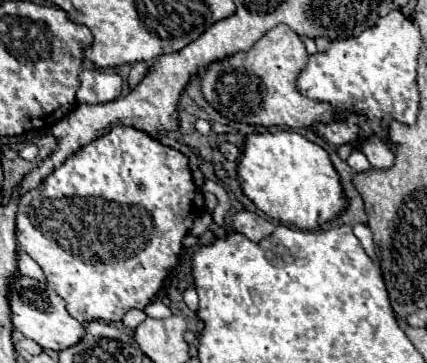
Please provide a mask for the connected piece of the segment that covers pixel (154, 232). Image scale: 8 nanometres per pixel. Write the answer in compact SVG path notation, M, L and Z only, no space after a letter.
M118 125L114 127L110 133L94 139L92 143L80 147L74 155L70 155L58 169L54 169L34 191L28 191L26 195L22 195L20 203L18 203L18 217L16 217L16 237L18 237L18 245L22 251L26 251L44 271L48 285L68 303L68 313L86 323L86 321L122 321L124 313L128 309L144 309L152 297L162 289L164 279L168 277L168 273L176 267L180 253L182 253L182 239L188 235L188 231L192 229L194 221L200 217L204 207L204 195L200 191L200 187L194 183L192 171L188 167L188 157L184 157L180 151L162 145L160 141L152 139L146 131L140 131L136 127L128 127L128 125Z

